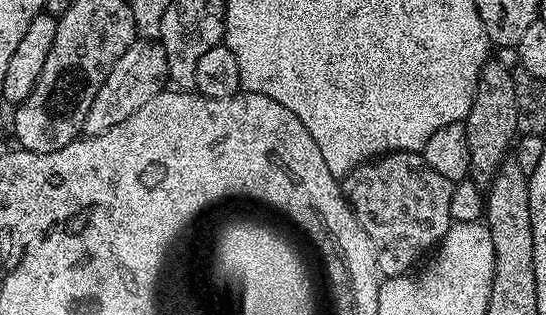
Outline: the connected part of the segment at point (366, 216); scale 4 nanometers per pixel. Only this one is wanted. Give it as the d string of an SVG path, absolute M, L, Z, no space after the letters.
M387 151L373 161L359 163L344 177L344 198L349 203L364 233L371 238L373 246L378 248L378 270L383 276L404 275L426 250L437 248L442 238L448 233L452 222L450 206L452 205L452 184L428 161L416 151Z

